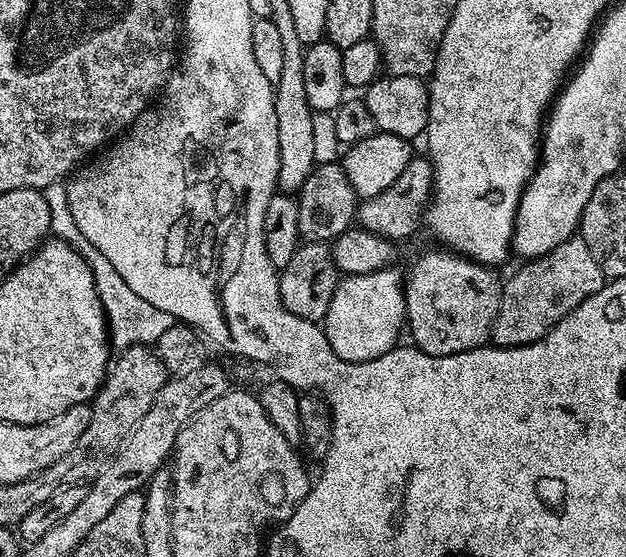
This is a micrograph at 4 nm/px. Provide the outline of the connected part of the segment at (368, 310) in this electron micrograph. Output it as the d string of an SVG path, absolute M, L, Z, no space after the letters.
M391 266L376 270L374 273L356 273L343 275L336 286L336 294L332 294L332 303L328 306L328 314L324 321L324 331L330 348L341 360L364 362L372 358L380 358L380 354L392 351L399 343L398 335L403 335L406 322L406 294L404 276Z

